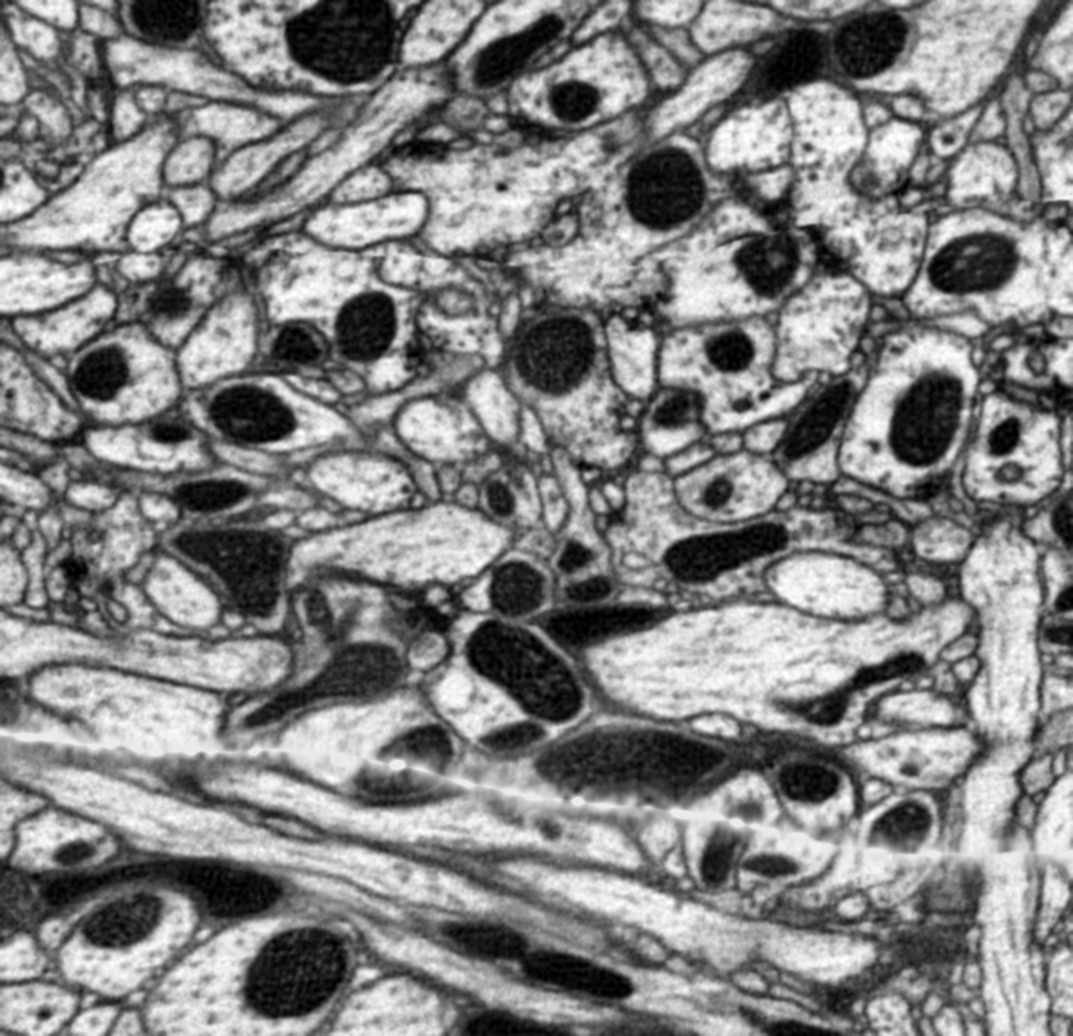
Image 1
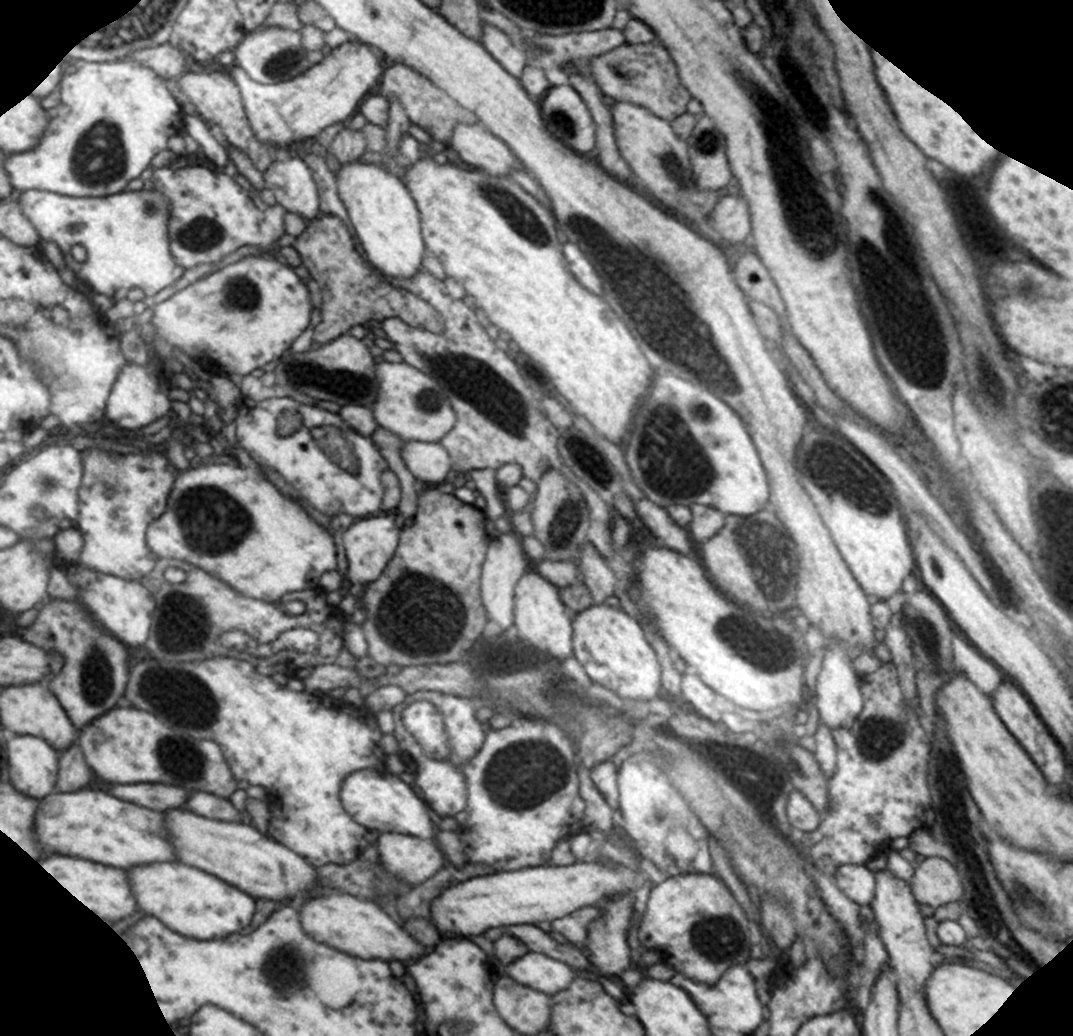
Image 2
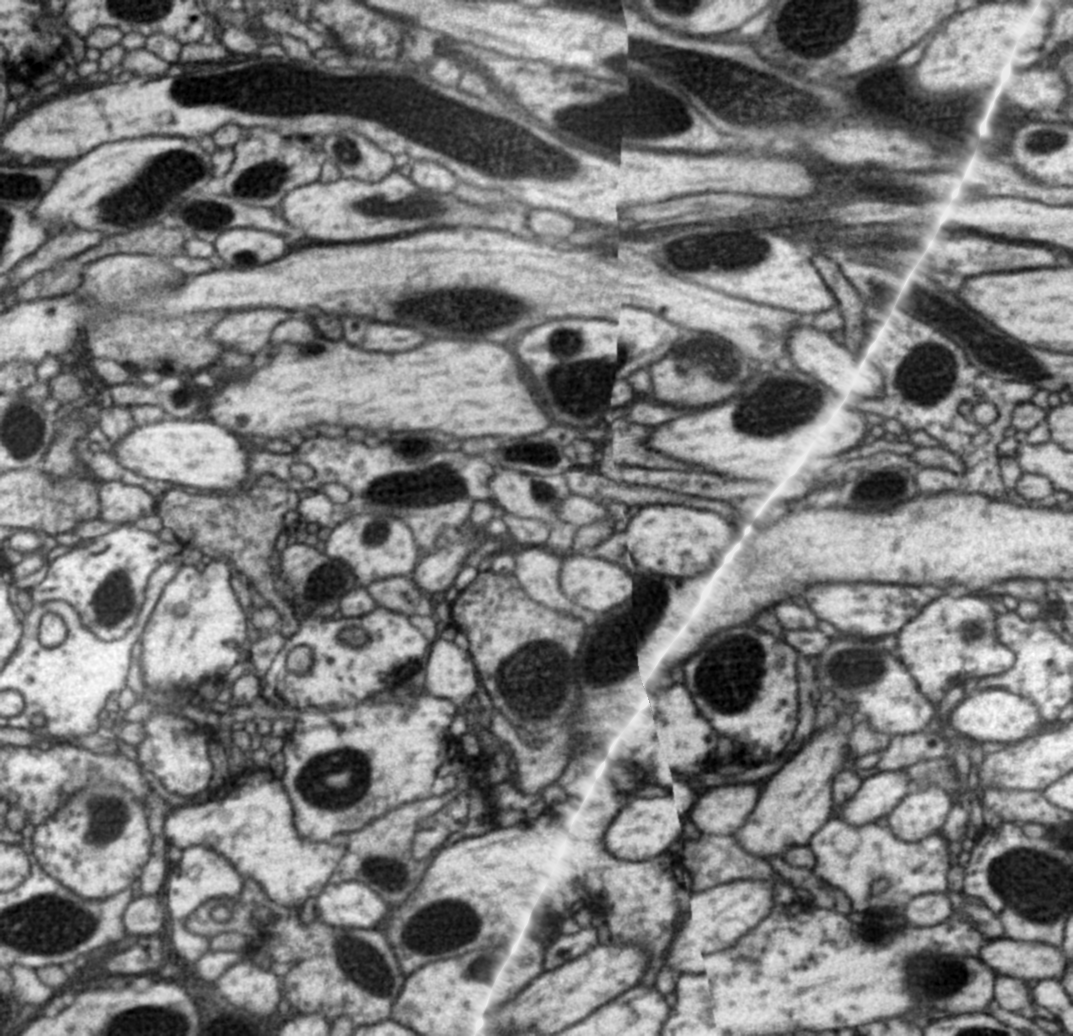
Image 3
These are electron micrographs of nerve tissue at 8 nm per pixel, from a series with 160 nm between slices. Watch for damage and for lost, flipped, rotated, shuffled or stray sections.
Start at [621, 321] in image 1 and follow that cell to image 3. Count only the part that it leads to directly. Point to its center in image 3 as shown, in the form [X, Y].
[451, 674]

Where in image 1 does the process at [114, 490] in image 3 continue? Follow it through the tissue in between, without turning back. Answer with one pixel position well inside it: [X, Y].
[936, 539]

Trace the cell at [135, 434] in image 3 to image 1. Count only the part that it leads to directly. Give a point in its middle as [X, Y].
[826, 585]

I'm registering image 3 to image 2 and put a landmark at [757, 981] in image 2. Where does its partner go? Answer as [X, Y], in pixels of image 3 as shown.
[1036, 627]

